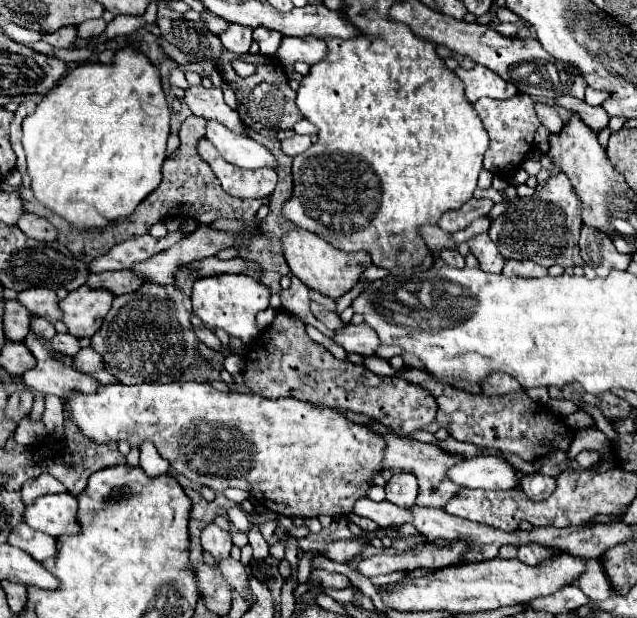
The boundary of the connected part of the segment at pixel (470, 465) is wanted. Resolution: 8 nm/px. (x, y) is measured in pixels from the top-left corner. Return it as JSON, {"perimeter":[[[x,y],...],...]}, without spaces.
{"perimeter":[[[472,457],[458,461],[448,469],[448,479],[468,489],[512,489],[516,487],[516,469],[500,457]]]}

